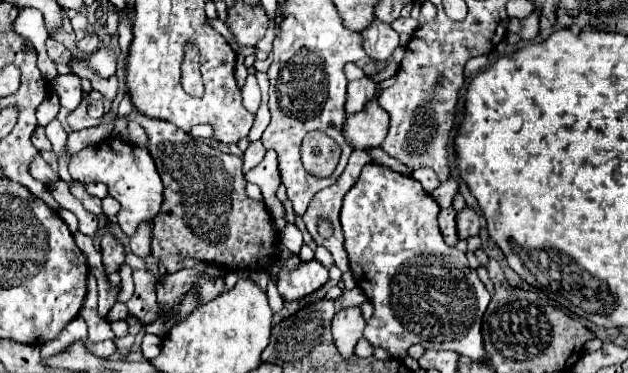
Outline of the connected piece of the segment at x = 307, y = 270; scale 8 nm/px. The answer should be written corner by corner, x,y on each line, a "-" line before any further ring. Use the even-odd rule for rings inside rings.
317,259
301,261
297,269
287,269
281,261
275,261
267,273
277,275
277,289
287,301
295,301
313,293
329,279
329,271

